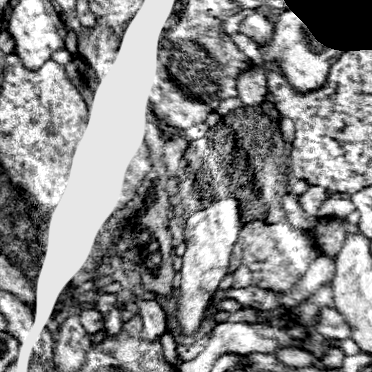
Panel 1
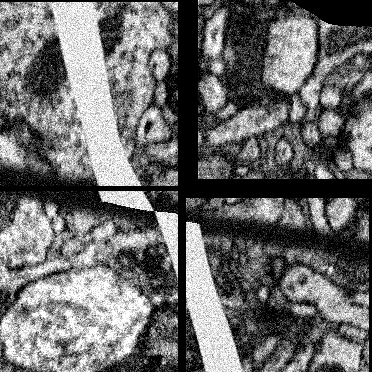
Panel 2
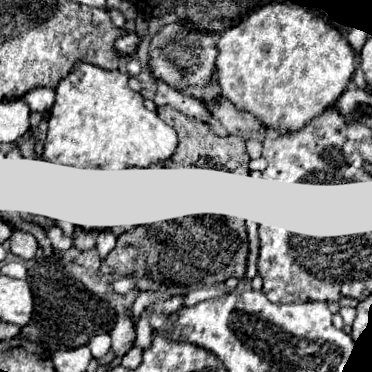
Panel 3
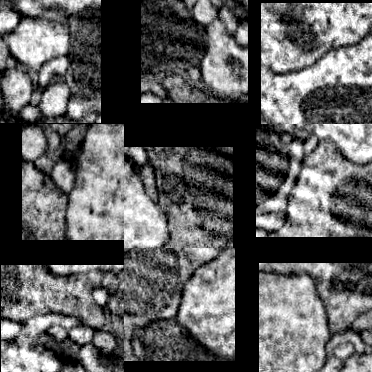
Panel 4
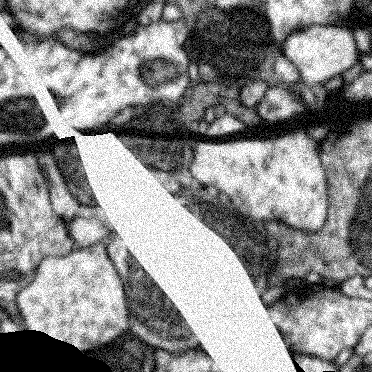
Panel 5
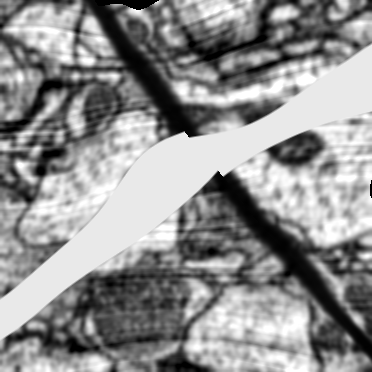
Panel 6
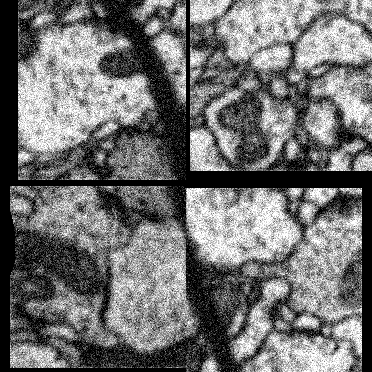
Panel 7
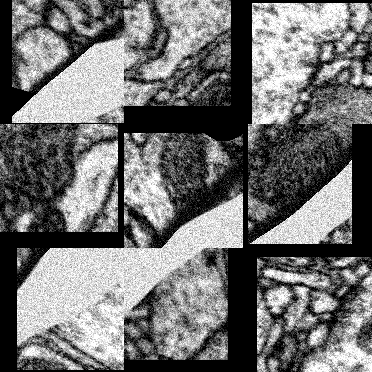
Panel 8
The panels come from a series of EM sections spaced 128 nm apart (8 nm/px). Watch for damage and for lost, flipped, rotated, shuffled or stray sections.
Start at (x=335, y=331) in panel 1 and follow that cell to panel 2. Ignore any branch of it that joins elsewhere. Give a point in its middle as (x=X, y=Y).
(x=248, y=122)

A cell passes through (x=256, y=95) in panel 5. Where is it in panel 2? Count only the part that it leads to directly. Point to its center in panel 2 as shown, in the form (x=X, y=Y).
(x=284, y=151)

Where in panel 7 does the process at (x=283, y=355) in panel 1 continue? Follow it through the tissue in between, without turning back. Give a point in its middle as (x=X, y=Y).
(x=252, y=132)

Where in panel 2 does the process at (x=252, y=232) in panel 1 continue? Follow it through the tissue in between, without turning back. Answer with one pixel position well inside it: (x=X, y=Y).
(x=250, y=152)

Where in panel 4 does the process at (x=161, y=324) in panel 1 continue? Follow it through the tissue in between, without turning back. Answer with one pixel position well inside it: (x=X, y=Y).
(x=63, y=179)

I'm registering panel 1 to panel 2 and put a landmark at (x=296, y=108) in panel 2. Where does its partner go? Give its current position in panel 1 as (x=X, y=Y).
(x=311, y=338)

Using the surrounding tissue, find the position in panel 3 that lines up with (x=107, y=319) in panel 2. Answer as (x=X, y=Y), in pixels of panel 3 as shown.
(x=258, y=48)

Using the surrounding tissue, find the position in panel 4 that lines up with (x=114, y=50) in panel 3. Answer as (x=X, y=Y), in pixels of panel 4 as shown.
(x=95, y=285)

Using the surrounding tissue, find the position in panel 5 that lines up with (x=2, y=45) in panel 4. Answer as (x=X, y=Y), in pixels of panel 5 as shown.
(x=345, y=56)

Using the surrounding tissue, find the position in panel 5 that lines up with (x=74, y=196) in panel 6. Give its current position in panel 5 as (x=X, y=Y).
(x=269, y=160)

